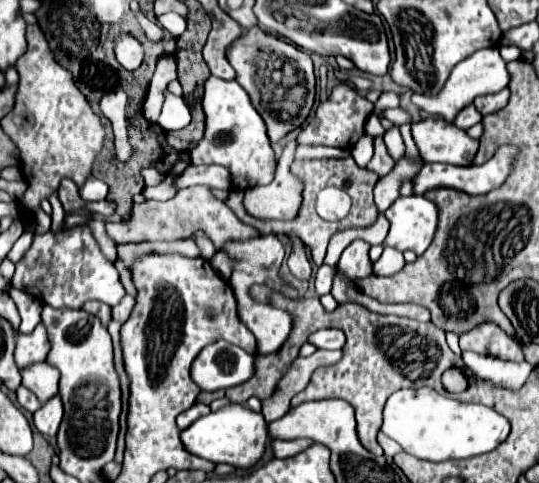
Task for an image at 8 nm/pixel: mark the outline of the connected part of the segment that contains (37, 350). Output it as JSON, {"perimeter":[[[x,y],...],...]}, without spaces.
{"perimeter":[[[39,324],[31,334],[19,334],[17,336],[17,364],[19,368],[27,368],[37,362],[45,362],[47,352],[49,352],[49,340],[45,326]]]}

